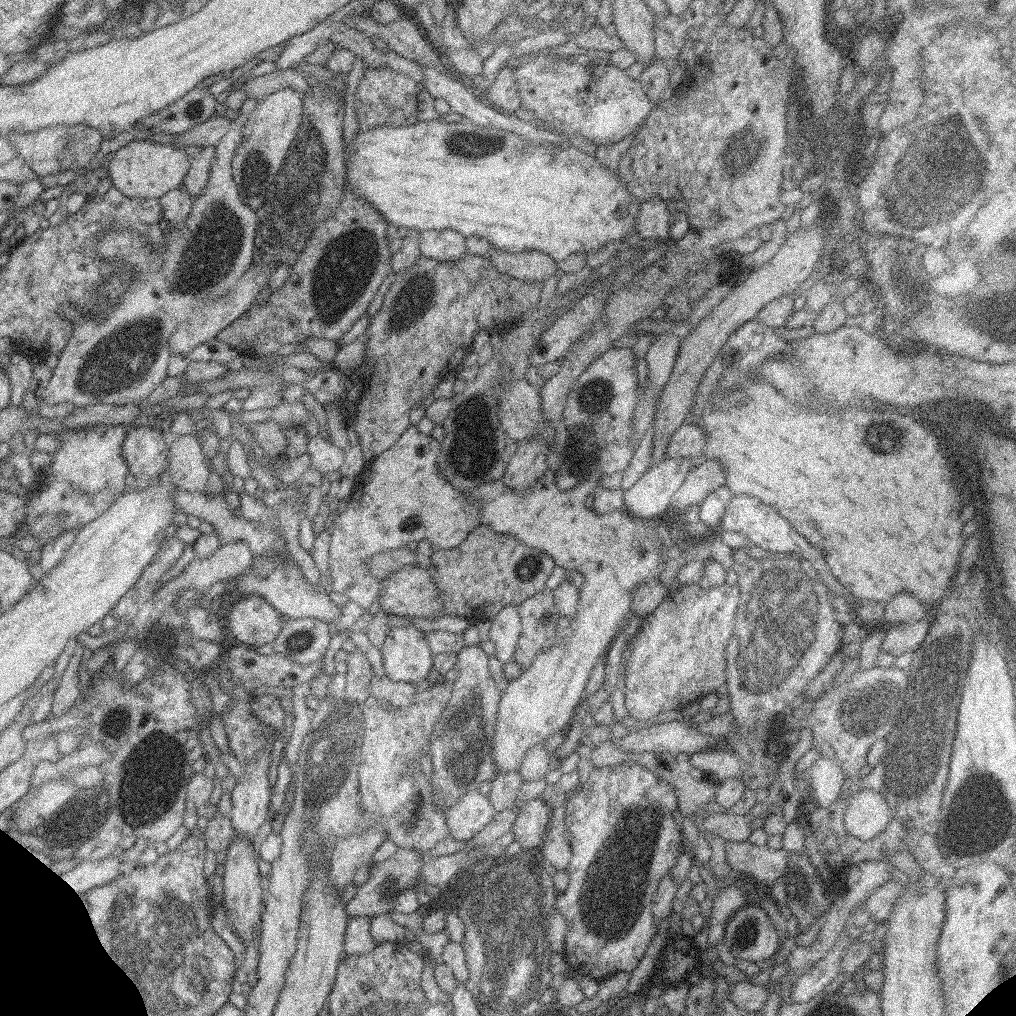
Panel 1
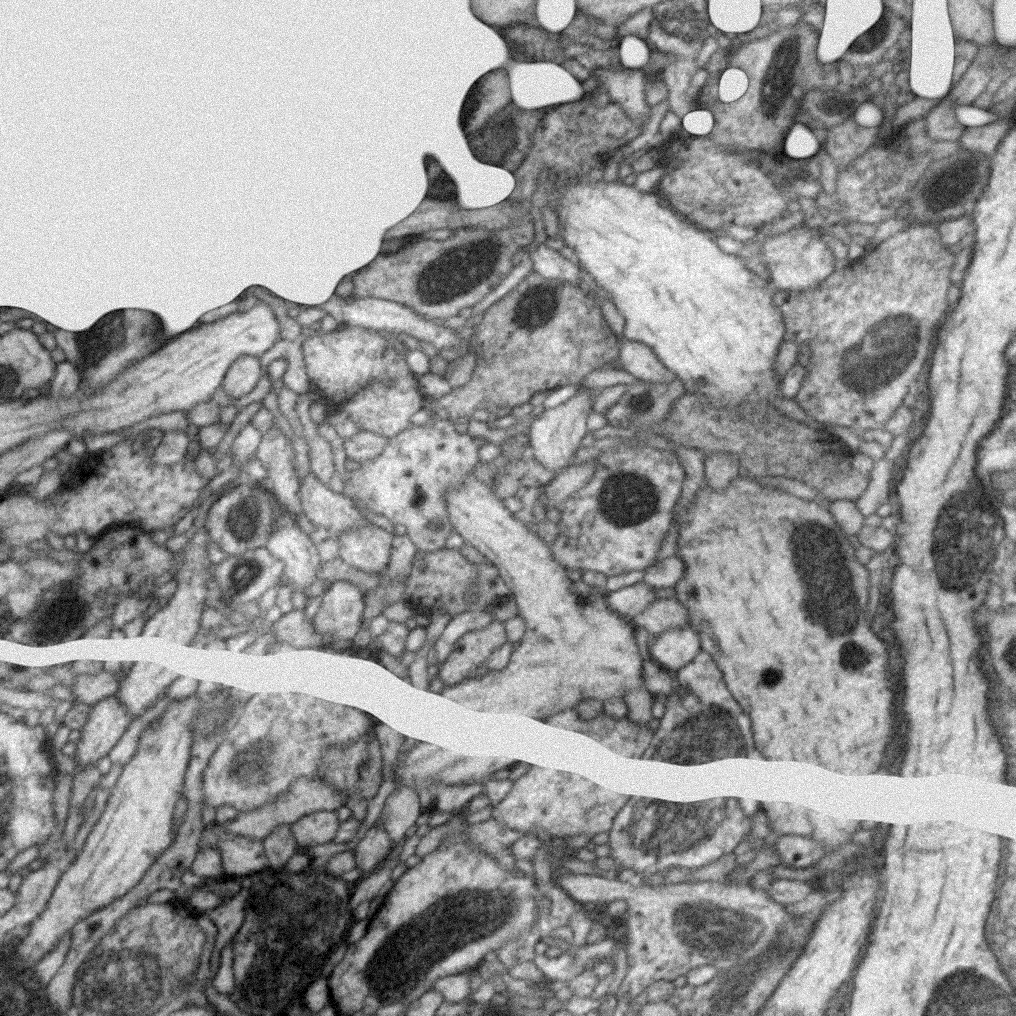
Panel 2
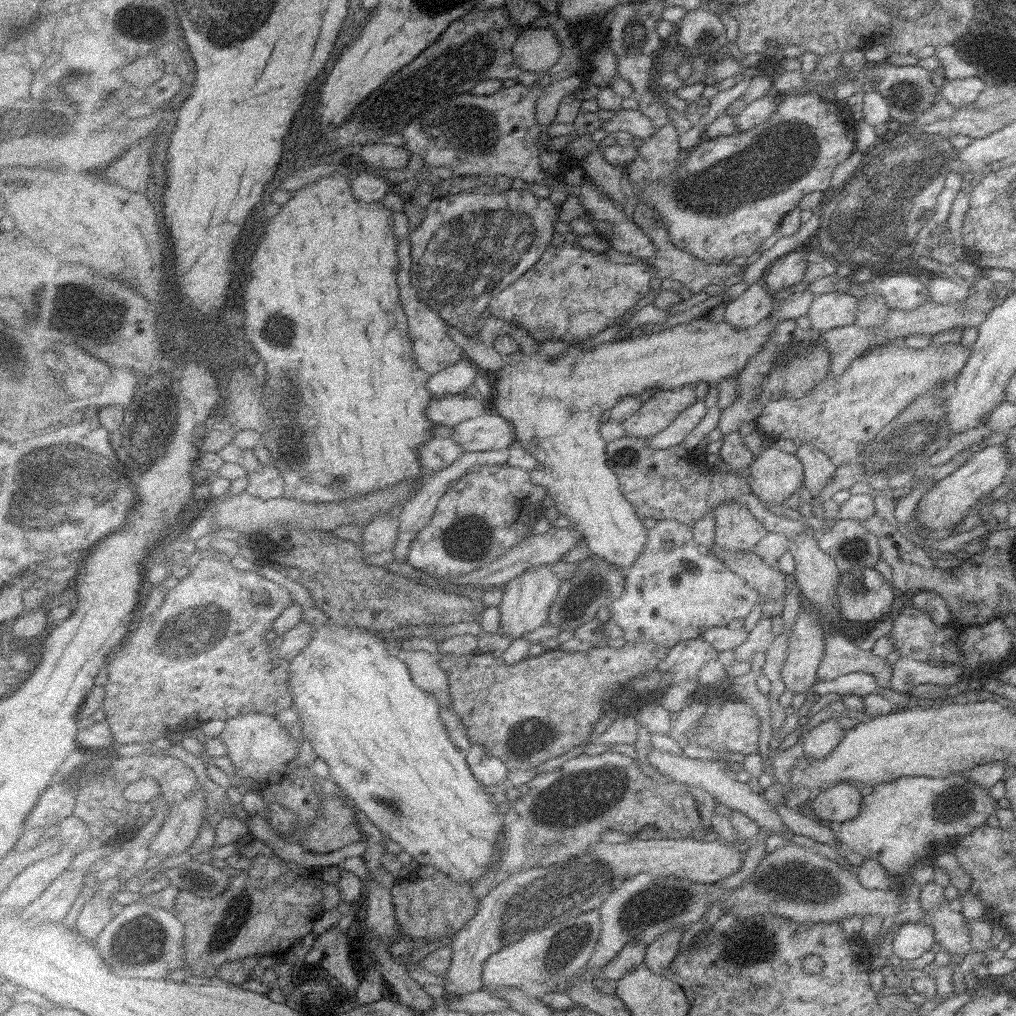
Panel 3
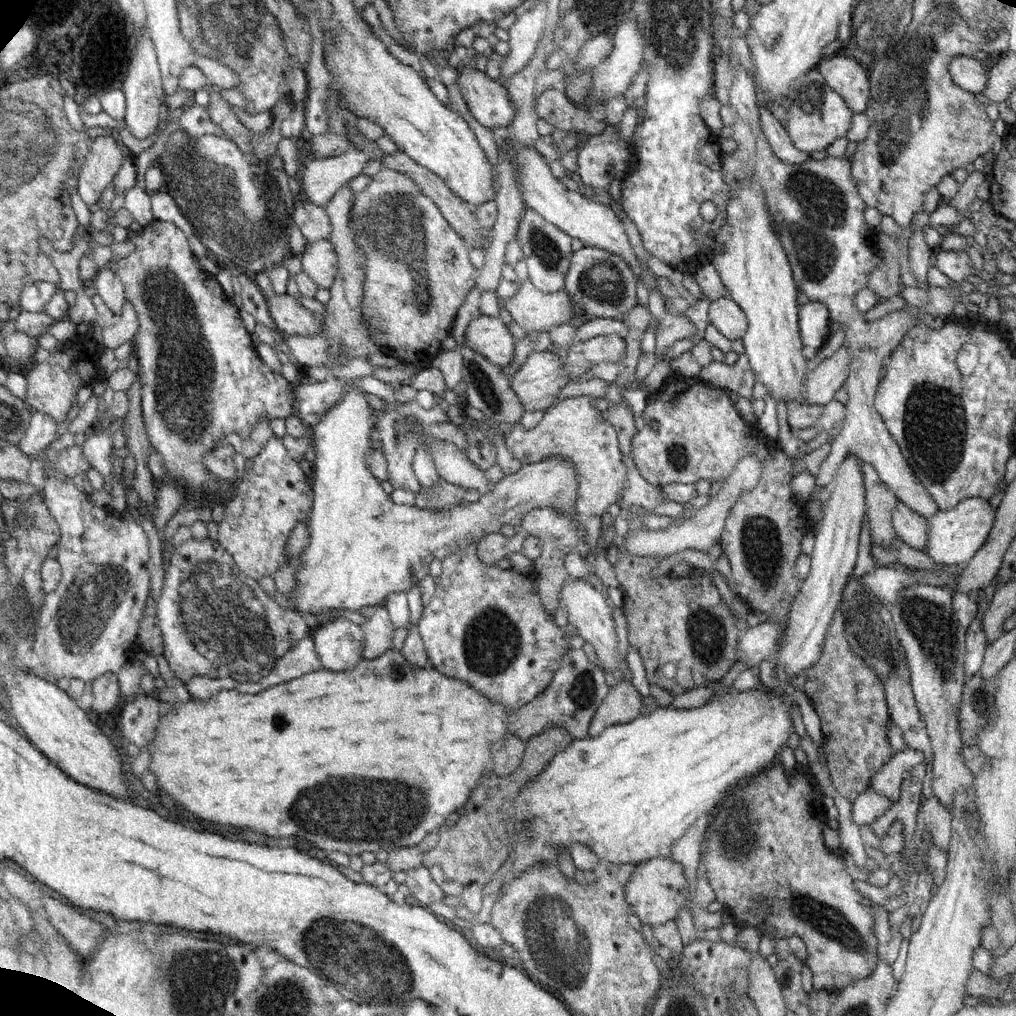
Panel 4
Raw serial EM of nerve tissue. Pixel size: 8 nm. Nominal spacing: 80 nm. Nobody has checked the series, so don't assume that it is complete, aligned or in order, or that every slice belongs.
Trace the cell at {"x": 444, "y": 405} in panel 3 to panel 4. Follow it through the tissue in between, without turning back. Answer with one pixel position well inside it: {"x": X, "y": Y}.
{"x": 378, "y": 631}

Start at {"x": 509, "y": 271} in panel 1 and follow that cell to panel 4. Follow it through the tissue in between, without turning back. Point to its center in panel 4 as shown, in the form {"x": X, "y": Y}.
{"x": 622, "y": 704}

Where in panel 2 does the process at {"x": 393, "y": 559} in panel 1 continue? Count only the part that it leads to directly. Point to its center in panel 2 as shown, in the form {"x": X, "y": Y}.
{"x": 338, "y": 514}

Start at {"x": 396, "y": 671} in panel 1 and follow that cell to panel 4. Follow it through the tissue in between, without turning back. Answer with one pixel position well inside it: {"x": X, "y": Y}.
{"x": 487, "y": 336}

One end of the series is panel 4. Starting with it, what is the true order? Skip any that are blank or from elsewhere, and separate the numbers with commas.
4, 2, 3, 1

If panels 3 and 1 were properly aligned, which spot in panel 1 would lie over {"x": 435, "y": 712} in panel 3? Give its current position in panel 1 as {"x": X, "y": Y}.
{"x": 507, "y": 248}

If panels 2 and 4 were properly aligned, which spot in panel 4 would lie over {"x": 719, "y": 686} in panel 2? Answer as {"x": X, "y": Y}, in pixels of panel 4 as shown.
{"x": 288, "y": 670}

